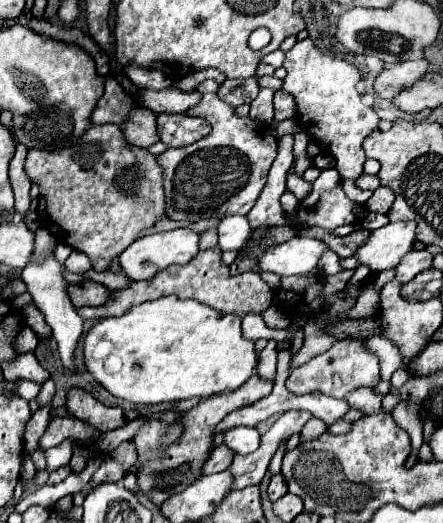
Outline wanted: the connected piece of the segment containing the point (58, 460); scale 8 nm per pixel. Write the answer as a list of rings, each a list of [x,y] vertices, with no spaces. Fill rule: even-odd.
[[[68,438],[62,444],[46,450],[46,462],[48,462],[46,468],[48,468],[48,472],[52,472],[52,470],[56,470],[60,466],[68,466],[68,462],[72,458],[72,442],[74,440]]]

